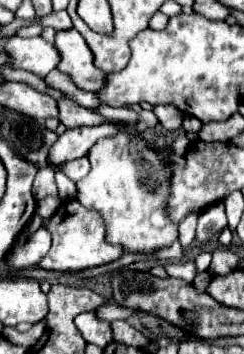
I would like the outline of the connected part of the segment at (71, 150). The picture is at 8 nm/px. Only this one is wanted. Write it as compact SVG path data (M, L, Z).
M101 123L101 125L93 125L93 127L75 127L75 129L67 129L63 135L59 135L59 139L55 141L53 149L49 151L49 161L53 165L61 165L79 157L85 157L89 153L89 149L103 137L113 137L117 135L121 129L117 129L115 123Z

